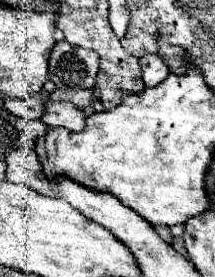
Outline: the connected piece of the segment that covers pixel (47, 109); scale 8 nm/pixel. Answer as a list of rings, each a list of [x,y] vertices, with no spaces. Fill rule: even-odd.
[[[48,97],[44,99],[42,123],[46,123],[48,127],[62,125],[70,131],[80,131],[84,127],[84,117],[86,113],[68,101],[52,101]]]

